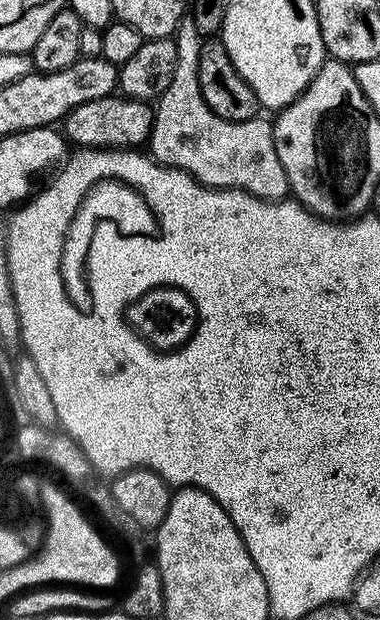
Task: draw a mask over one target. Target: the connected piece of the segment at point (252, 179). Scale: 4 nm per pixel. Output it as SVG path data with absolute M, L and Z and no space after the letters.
M190 16L183 18L173 39L176 44L176 72L172 72L172 84L168 84L156 99L148 143L150 157L161 166L183 170L196 181L216 190L243 190L265 202L283 201L290 194L290 185L288 176L284 176L284 164L280 164L280 156L276 156L271 119L259 116L243 122L220 120L220 116L204 104L204 96L200 96L196 64L203 39Z

